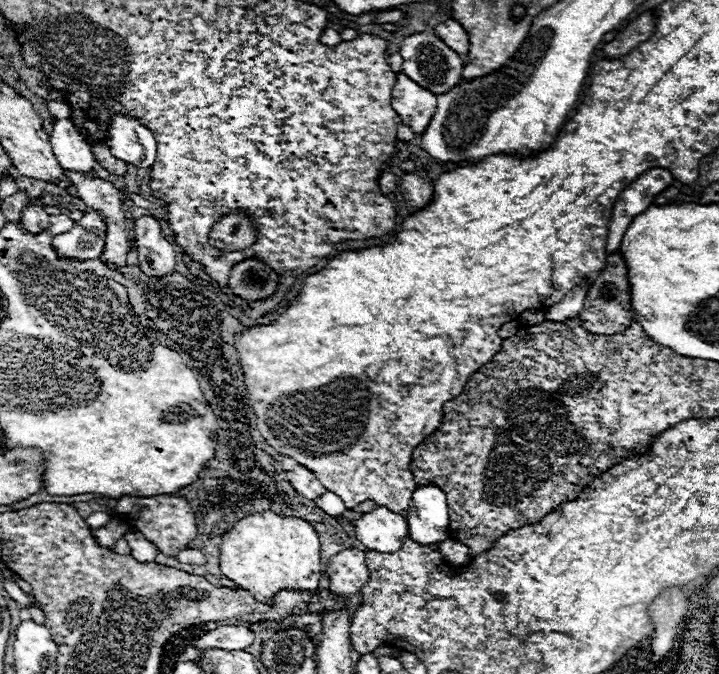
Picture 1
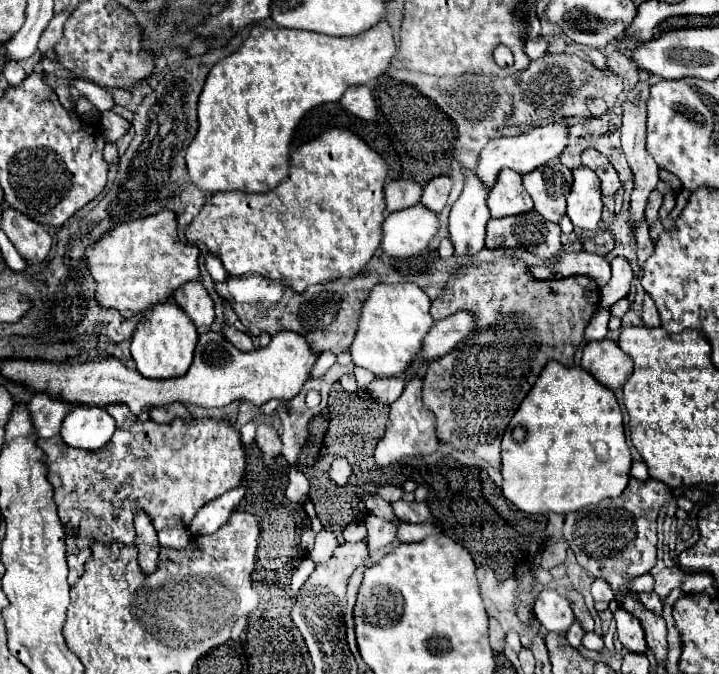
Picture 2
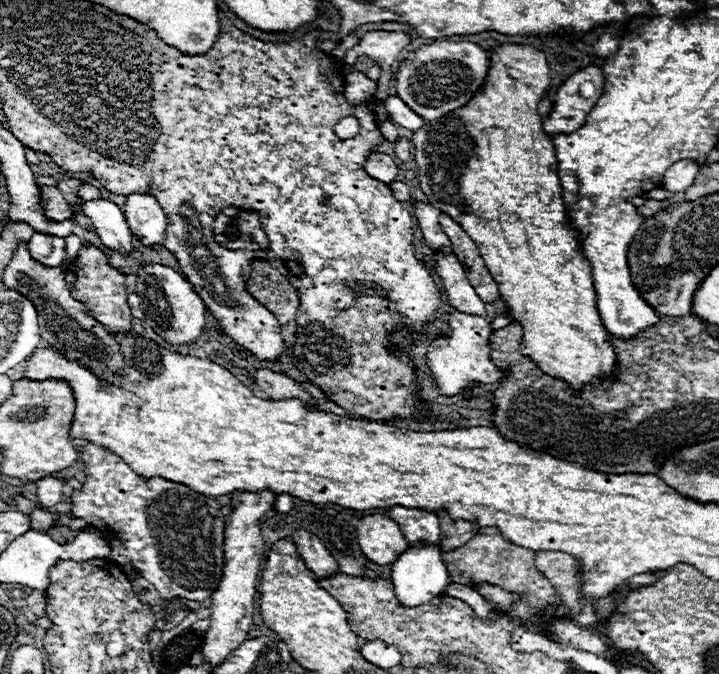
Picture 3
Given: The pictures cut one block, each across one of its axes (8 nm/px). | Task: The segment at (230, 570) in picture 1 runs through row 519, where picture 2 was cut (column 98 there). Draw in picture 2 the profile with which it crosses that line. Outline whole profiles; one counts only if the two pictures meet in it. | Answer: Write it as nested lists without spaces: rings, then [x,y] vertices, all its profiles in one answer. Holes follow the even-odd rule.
[[[162,210],[154,216],[134,220],[132,224],[118,224],[108,236],[102,236],[102,240],[94,246],[88,246],[86,258],[90,262],[92,276],[96,280],[96,298],[106,308],[118,308],[122,316],[130,318],[136,314],[142,314],[156,306],[158,302],[170,300],[170,296],[180,288],[182,284],[200,280],[198,270],[198,256],[200,250],[196,246],[186,246],[178,238],[178,220],[172,210]]]

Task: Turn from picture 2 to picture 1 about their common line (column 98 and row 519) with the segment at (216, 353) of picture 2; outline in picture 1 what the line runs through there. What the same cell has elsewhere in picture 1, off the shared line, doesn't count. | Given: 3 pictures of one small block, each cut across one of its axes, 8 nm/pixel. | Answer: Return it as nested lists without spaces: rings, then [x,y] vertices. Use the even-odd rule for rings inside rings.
[[[376,508],[362,514],[354,522],[356,538],[368,548],[378,552],[398,552],[408,536],[408,522],[402,514],[390,512],[388,508]]]

